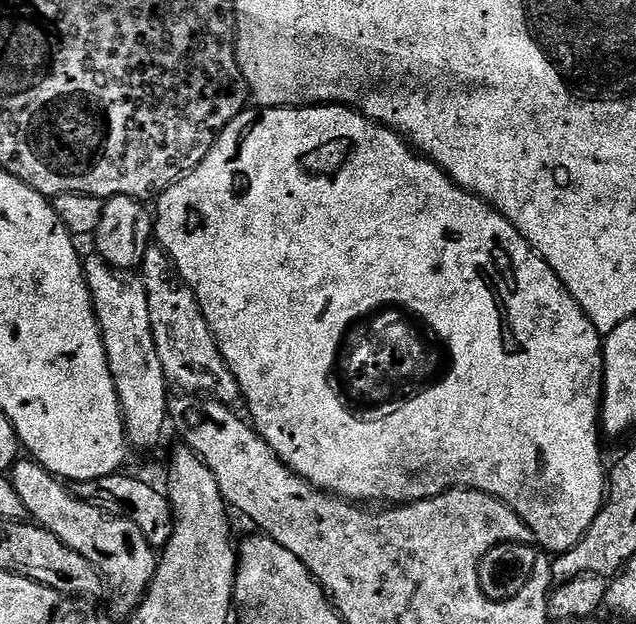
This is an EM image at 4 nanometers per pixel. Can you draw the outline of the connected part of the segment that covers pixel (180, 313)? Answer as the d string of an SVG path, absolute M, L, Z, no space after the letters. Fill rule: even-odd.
M151 246L147 249L141 265L141 279L149 298L149 322L153 322L157 358L161 358L168 385L183 394L209 396L222 404L238 405L241 393L237 378L233 370L229 370L193 290L184 284L171 257L162 248Z

